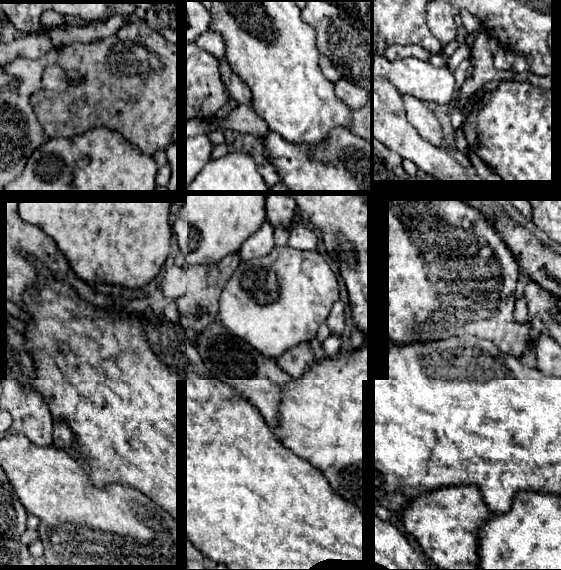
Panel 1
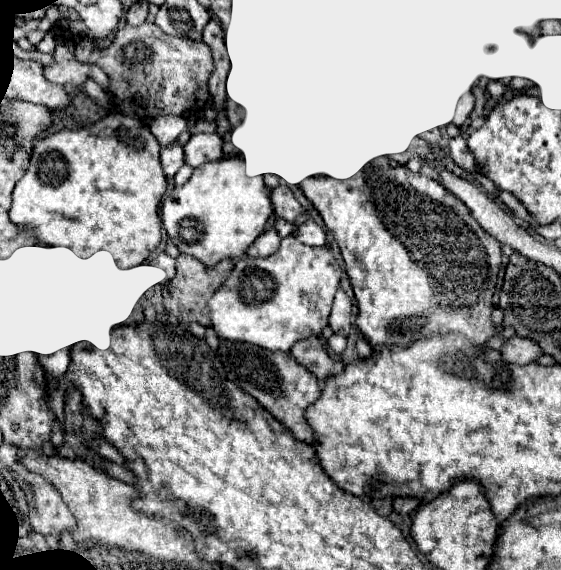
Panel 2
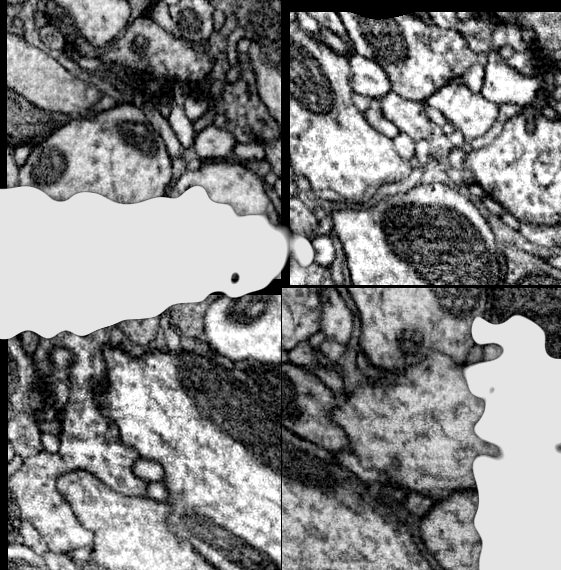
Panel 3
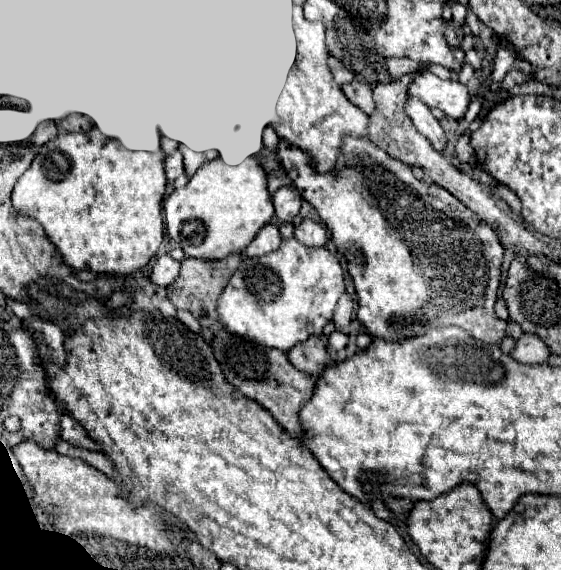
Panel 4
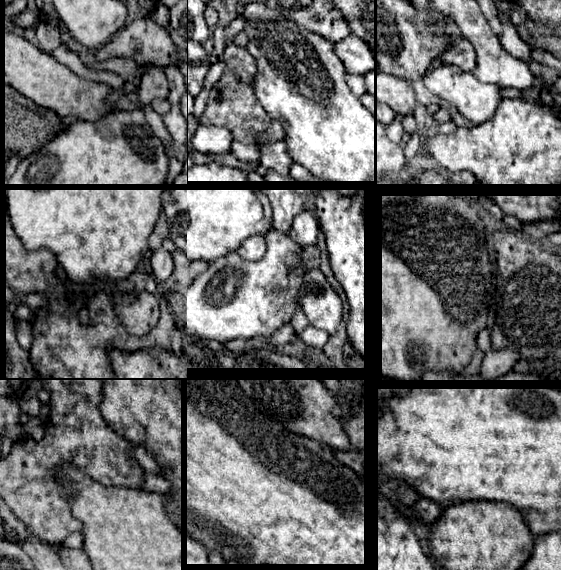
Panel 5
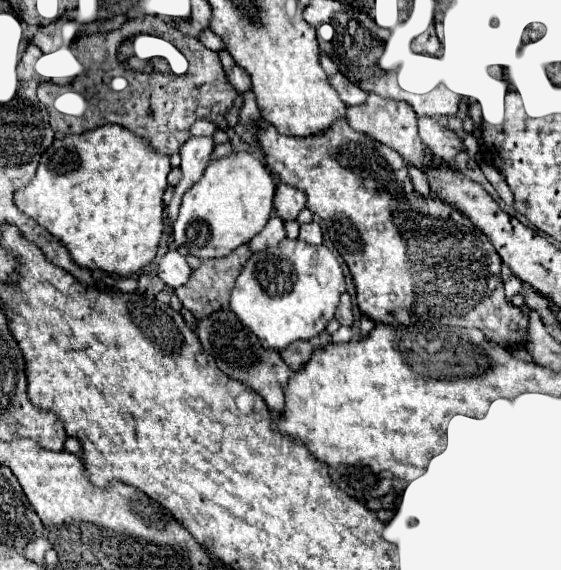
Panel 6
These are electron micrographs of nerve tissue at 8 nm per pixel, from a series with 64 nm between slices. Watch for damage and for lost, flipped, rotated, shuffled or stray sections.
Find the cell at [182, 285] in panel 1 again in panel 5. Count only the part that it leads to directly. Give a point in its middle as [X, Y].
[161, 263]

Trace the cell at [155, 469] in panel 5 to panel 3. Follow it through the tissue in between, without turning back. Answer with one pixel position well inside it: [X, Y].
[149, 472]

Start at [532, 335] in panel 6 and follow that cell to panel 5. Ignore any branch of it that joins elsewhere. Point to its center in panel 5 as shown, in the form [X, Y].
[496, 363]

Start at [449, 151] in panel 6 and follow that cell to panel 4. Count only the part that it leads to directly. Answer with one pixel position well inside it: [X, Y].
[425, 123]

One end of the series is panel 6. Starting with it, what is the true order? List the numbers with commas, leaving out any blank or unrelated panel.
6, 1, 4, 2, 3, 5

